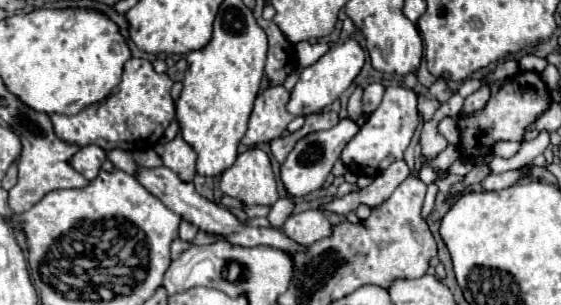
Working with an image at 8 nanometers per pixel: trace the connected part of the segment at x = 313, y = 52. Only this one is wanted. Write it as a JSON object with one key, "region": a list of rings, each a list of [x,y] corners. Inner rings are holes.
{"region":[[[299,42],[299,44],[295,46],[299,66],[305,68],[305,66],[315,64],[331,46],[333,46],[333,44],[329,44],[329,42],[315,42],[315,44],[311,44],[311,42]]]}

